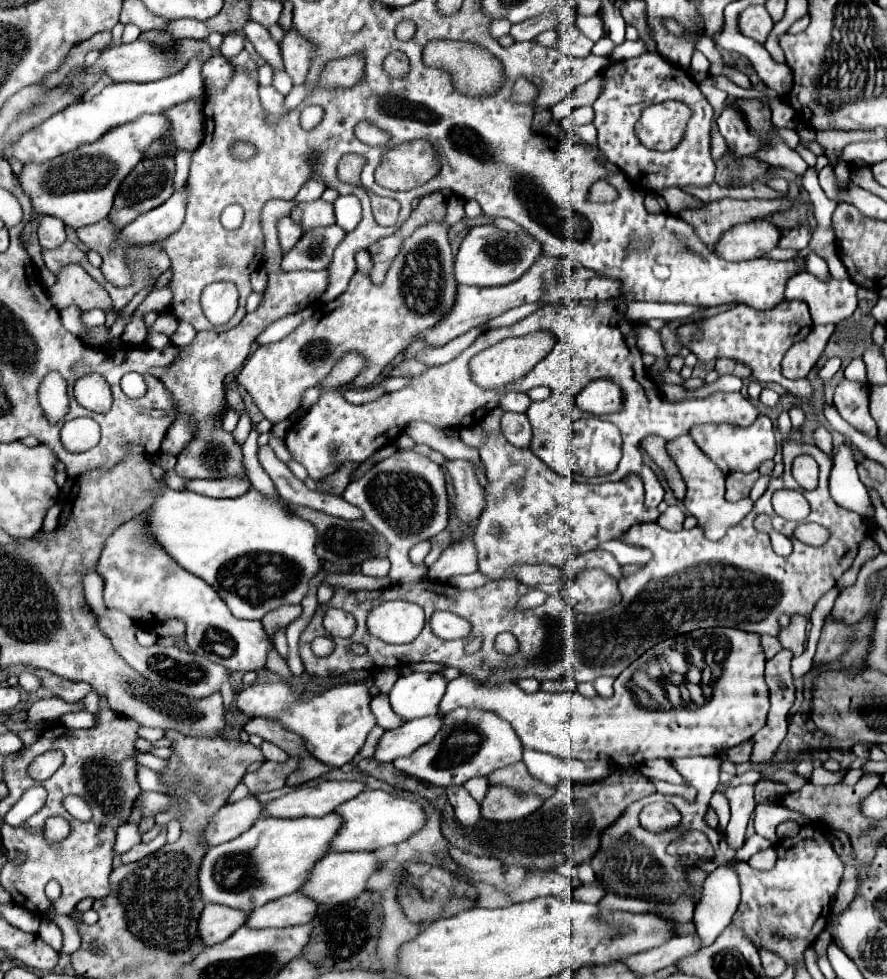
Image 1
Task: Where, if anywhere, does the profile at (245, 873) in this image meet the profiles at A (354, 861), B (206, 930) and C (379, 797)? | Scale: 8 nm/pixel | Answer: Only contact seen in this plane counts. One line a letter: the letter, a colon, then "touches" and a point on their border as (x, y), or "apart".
A: touches (312, 868)
B: touches (228, 906)
C: touches (338, 830)

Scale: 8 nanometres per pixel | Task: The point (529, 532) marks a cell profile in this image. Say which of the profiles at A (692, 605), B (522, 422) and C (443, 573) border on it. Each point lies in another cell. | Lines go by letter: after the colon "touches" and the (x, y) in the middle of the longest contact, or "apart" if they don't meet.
A: touches (636, 524)
B: touches (511, 442)
C: touches (475, 551)

